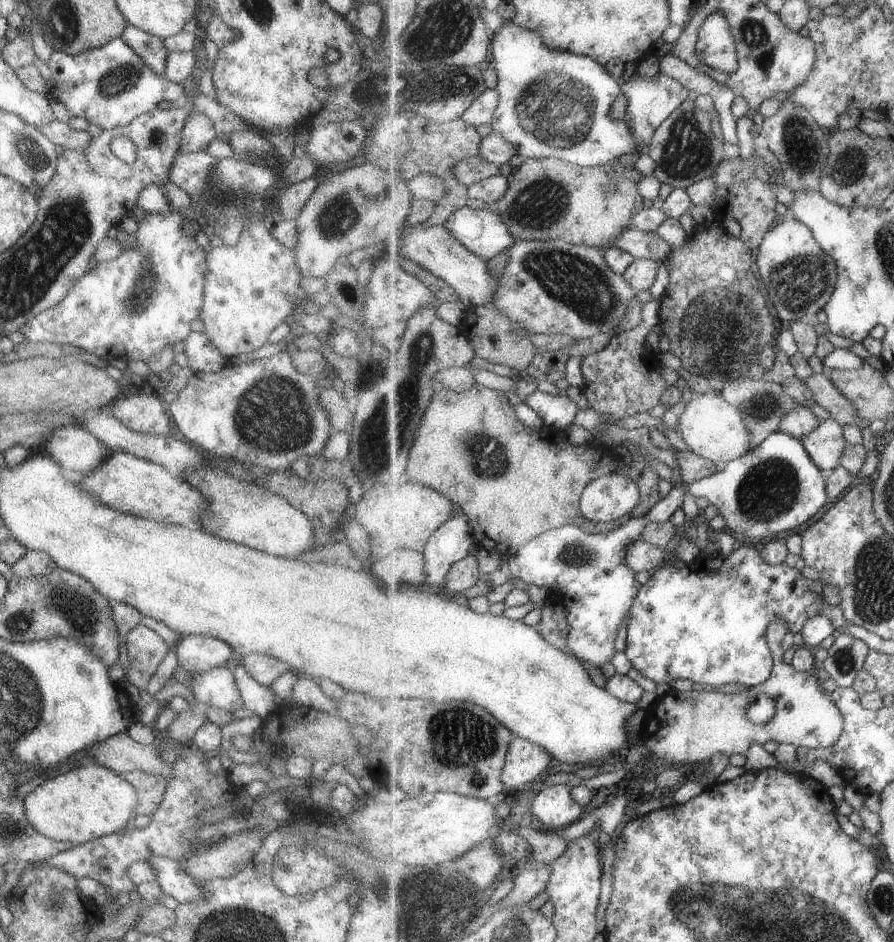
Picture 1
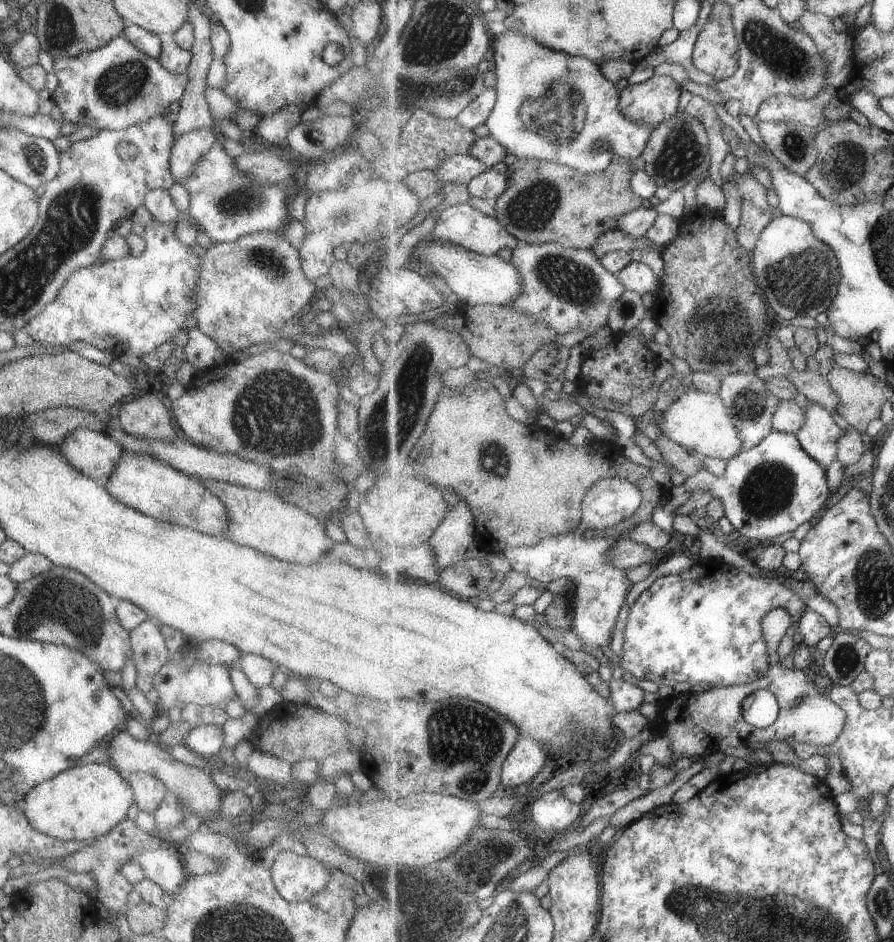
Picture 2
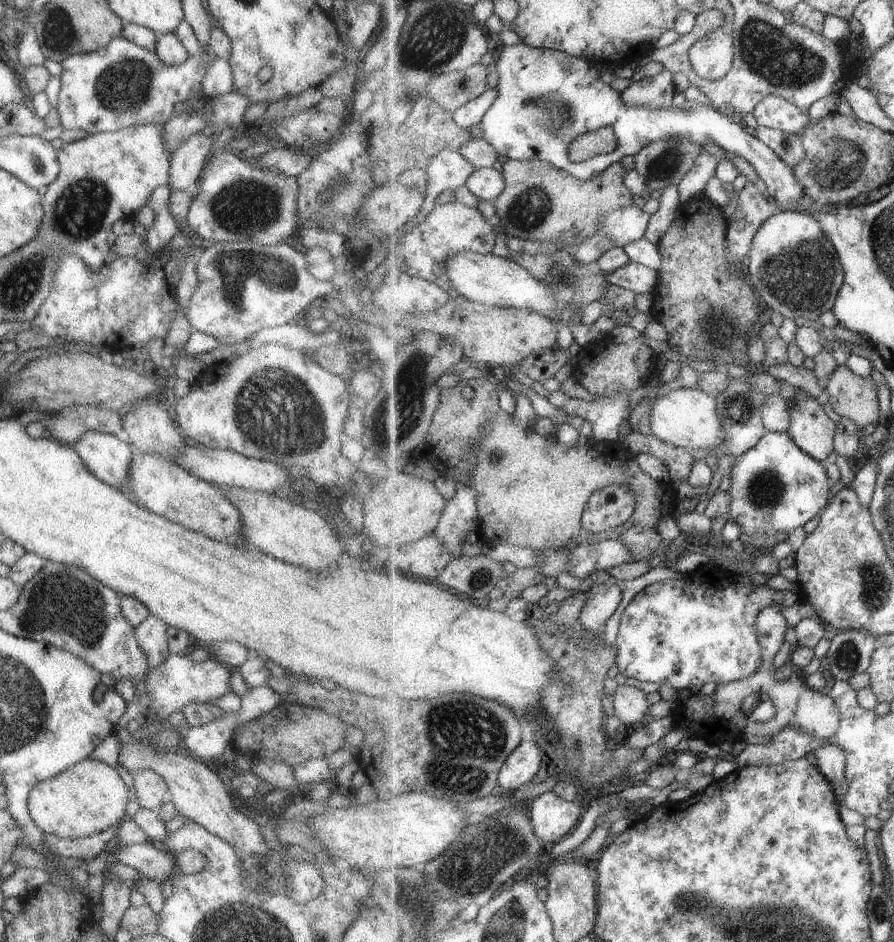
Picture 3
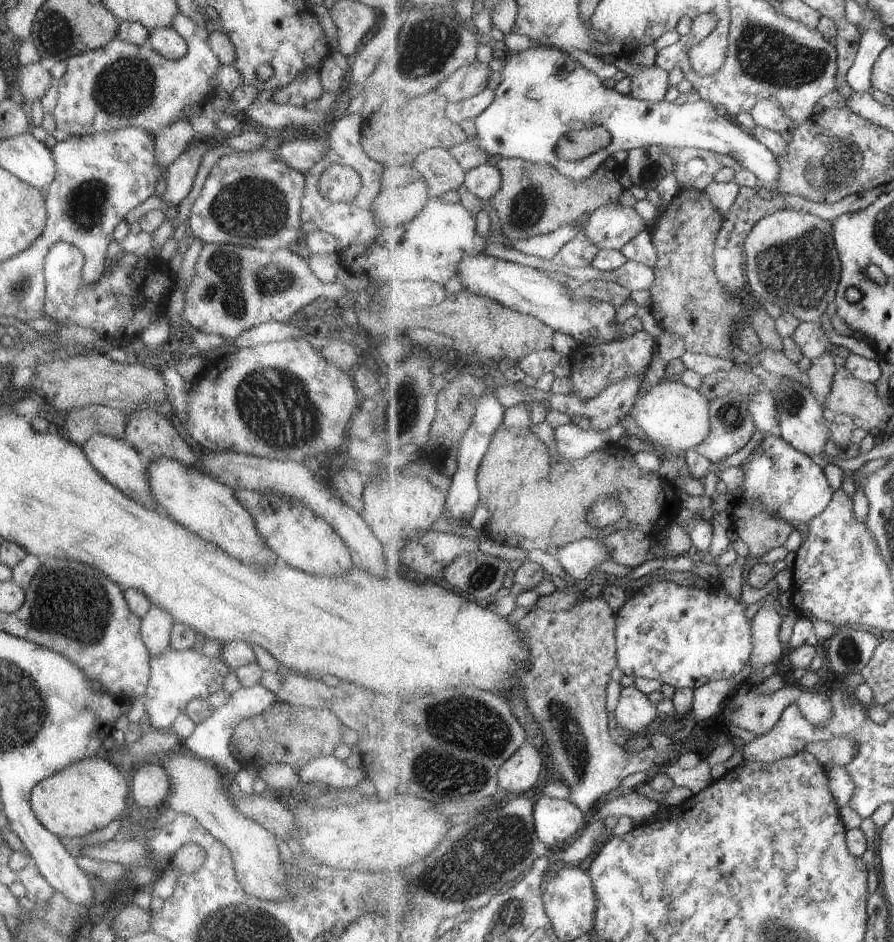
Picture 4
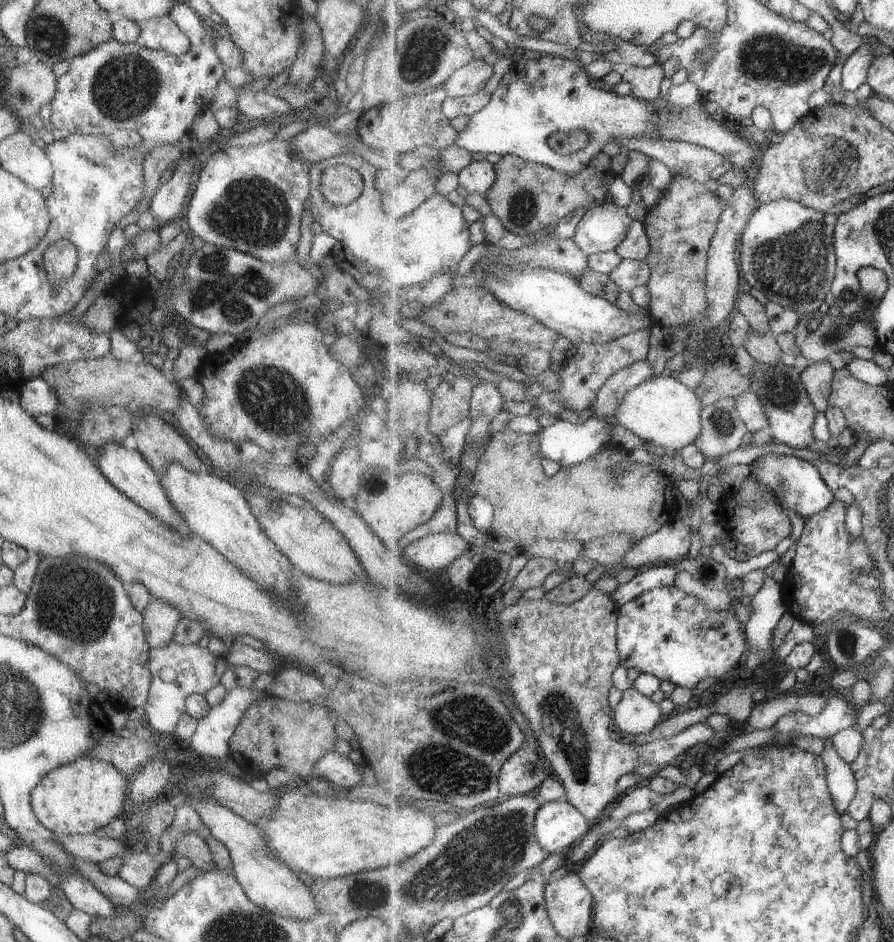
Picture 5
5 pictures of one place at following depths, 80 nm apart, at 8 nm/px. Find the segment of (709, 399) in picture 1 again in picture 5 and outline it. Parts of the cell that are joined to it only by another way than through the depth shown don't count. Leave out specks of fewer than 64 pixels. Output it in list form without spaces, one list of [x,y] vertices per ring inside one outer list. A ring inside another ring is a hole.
[[[666,373],[647,378],[643,384],[637,384],[637,388],[627,390],[617,406],[615,419],[623,428],[653,446],[681,451],[685,446],[694,444],[701,435],[701,412],[704,408],[696,390],[687,388],[675,376]]]

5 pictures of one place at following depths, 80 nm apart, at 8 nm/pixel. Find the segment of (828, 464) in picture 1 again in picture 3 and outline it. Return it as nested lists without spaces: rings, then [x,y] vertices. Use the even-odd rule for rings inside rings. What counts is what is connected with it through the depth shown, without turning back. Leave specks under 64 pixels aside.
[[[794,388],[794,391],[794,397],[789,399],[789,436],[792,436],[797,446],[814,460],[827,463],[833,451],[836,451],[837,423],[829,418],[822,401],[809,396],[801,388]]]

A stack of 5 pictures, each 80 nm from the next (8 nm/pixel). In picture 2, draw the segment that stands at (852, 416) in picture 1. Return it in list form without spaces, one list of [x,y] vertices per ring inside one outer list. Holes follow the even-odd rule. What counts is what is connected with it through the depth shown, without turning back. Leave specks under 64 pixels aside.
[[[792,368],[787,377],[797,385],[798,392],[809,401],[827,408],[830,413],[835,414],[837,412],[841,398],[837,396],[836,390],[833,390],[824,373],[809,368],[799,372]]]

